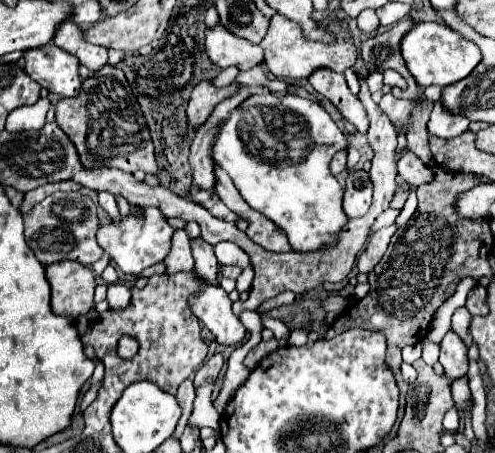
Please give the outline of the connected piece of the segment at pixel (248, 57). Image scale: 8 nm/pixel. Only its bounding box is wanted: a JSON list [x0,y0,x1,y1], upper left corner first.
[206,24,262,70]

